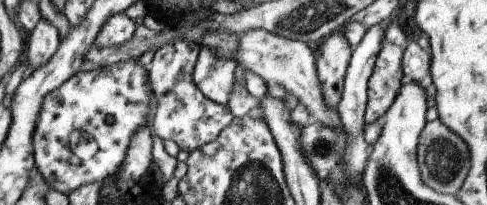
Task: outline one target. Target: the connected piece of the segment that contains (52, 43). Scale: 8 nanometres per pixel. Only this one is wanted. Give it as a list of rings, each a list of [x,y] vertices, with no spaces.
[[[42,18],[26,41],[25,58],[27,65],[31,66],[33,70],[39,70],[55,56],[59,45],[58,30],[51,22]]]

